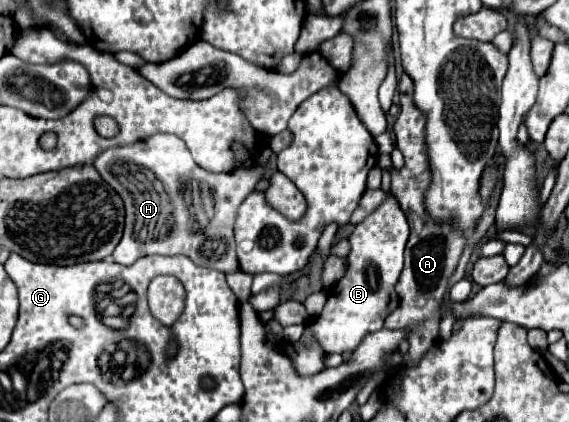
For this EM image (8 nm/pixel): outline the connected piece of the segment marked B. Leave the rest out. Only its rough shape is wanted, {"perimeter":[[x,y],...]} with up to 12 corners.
{"perimeter":[[393,198],[349,236],[313,332],[351,354],[397,308],[409,238]]}

